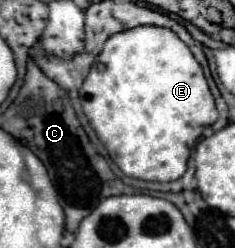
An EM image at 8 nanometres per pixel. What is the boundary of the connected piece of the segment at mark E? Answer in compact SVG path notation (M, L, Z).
M136 26L134 30L112 34L104 44L102 54L98 54L94 60L86 82L82 84L80 100L84 114L116 166L130 178L152 182L178 180L186 172L190 152L204 128L212 126L218 118L202 66L172 30L160 26Z

